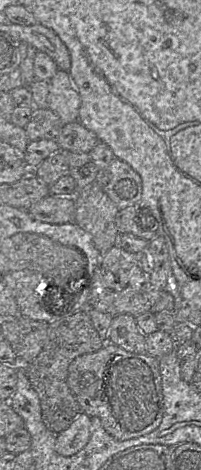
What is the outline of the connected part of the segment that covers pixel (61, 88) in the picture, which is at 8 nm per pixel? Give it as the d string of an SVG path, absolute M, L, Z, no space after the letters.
M58 69L48 82L48 108L54 111L65 124L78 121L80 95L69 72Z

